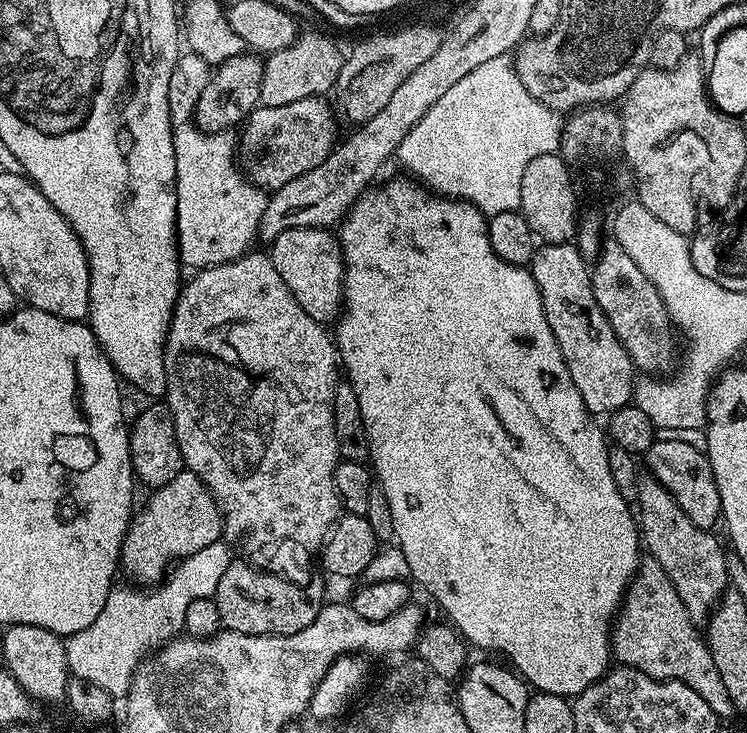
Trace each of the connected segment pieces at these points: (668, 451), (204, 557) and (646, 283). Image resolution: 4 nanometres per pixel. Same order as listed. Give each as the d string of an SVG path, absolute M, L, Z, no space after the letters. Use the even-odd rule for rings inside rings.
M664 438L668 440L653 439L648 447L647 471L651 473L673 495L674 501L682 508L686 517L694 524L704 529L715 529L722 520L720 510L720 495L718 486L714 482L714 470L708 461L707 451L695 448L688 438Z
M227 543L211 544L179 561L167 573L166 579L155 586L113 587L106 598L106 606L102 606L102 614L98 614L86 630L78 630L78 634L67 637L64 653L69 673L77 680L102 686L102 690L114 698L127 697L136 667L157 648L184 632L190 602L194 602L194 598L215 597L218 581L234 559L231 551Z
M614 238L603 241L591 274L594 298L598 306L602 306L602 314L606 314L610 326L614 326L614 334L618 334L618 342L622 342L626 354L630 354L633 365L639 371L641 368L644 374L671 373L678 364L678 332L654 282L650 282L650 278L646 278L646 274L634 266L634 260L626 254L626 250L622 250L622 246L618 246Z

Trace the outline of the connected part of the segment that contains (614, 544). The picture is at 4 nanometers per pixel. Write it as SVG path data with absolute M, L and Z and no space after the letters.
M403 179L369 187L353 202L338 228L340 248L344 251L344 299L334 339L339 363L343 371L344 368L348 371L347 383L358 394L358 406L368 435L370 468L375 483L380 484L390 504L394 540L402 554L406 554L406 562L410 562L410 577L436 599L437 606L448 615L445 616L447 623L473 649L501 652L503 659L536 692L575 698L586 686L603 678L613 659L613 621L628 585L638 575L642 555L638 520L630 501L622 498L618 486L614 486L605 429L596 425L597 417L582 402L582 394L578 394L578 386L570 378L554 330L546 322L542 294L531 271L519 264L502 262L494 254L487 219L474 205L467 200L439 195L415 179Z

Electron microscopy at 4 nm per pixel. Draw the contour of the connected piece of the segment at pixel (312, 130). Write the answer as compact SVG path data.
M311 96L290 102L290 106L257 106L238 136L238 156L247 179L265 190L275 190L322 163L338 143L338 136L332 133L338 116L326 101L324 96Z

